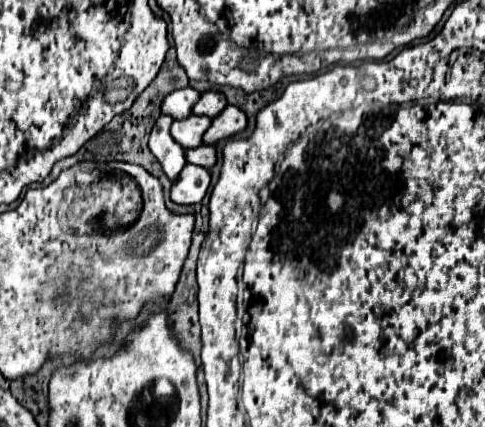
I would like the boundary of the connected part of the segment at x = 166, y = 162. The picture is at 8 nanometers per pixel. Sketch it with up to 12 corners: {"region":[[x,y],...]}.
{"region":[[160,115],[148,147],[174,181],[186,153],[170,135],[170,115]]}

